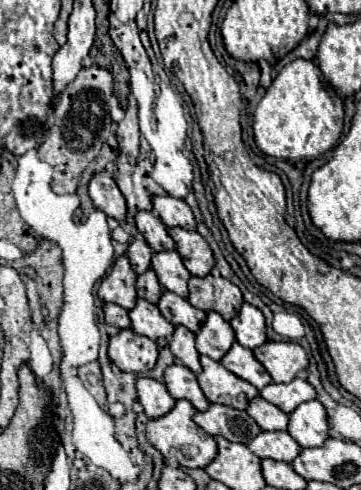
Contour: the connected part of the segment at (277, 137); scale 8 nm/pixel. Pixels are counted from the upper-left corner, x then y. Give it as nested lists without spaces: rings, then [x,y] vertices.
[[[297,58],[277,74],[261,98],[253,116],[253,132],[257,146],[265,154],[287,162],[311,162],[339,140],[343,132],[343,102],[315,62]]]

